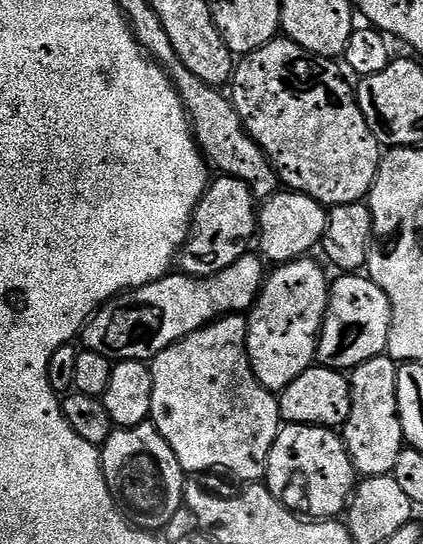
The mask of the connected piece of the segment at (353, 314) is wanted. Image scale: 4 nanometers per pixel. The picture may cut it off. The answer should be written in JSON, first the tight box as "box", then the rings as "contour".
{"box":[316,272,392,372],"contour":[[[344,272],[340,279],[331,283],[328,292],[328,307],[324,323],[320,326],[320,337],[316,339],[316,362],[321,366],[351,372],[385,353],[390,340],[392,309],[386,292],[378,288],[372,279],[360,272]]]}

